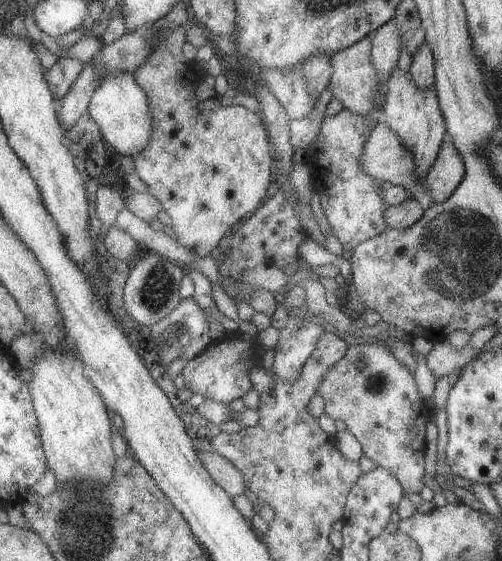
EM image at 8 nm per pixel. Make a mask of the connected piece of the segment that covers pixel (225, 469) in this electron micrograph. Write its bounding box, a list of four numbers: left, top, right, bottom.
[197,451,247,498]

